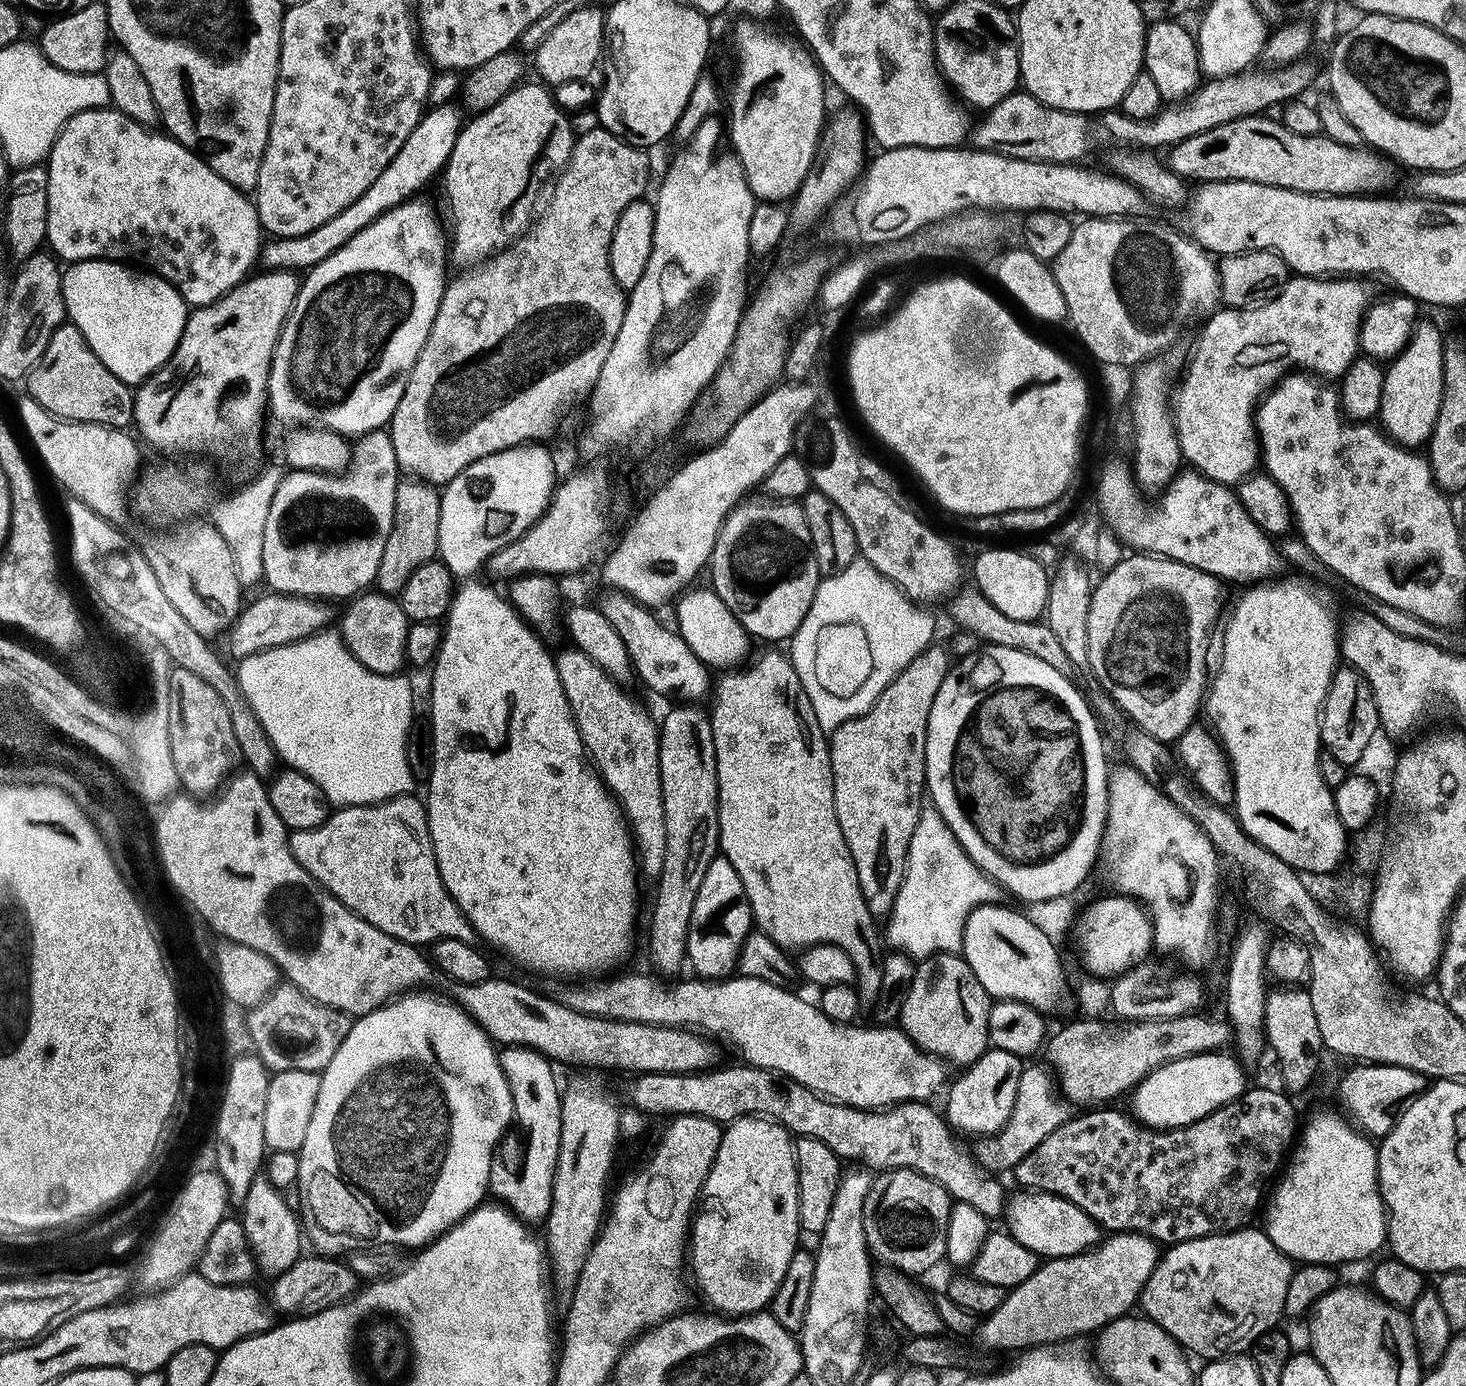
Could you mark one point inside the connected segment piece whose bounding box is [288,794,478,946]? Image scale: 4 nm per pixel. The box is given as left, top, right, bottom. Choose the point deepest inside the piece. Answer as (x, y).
(378, 859)

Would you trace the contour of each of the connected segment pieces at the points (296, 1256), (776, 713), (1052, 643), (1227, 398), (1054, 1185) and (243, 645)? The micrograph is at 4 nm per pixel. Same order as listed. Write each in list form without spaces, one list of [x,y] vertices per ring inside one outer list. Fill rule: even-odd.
[[[261,1174],[254,1178],[250,1186],[250,1194],[246,1194],[242,1205],[242,1223],[244,1233],[248,1239],[248,1245],[252,1251],[253,1261],[261,1273],[265,1272],[268,1278],[280,1276],[284,1271],[289,1270],[302,1257],[300,1251],[300,1240],[302,1244],[302,1228],[300,1232],[300,1220],[297,1210],[291,1209],[284,1201],[284,1193],[268,1181],[267,1175]]]
[[[764,652],[752,665],[737,667],[723,673],[720,681],[715,681],[714,696],[716,701],[710,707],[712,733],[714,734],[714,750],[716,751],[716,769],[718,770],[718,834],[720,835],[720,852],[738,870],[738,878],[742,878],[742,886],[746,890],[748,905],[752,911],[755,927],[765,932],[778,947],[785,950],[803,950],[813,944],[836,944],[845,949],[846,954],[854,962],[856,979],[855,987],[861,1003],[875,1003],[882,981],[882,968],[886,955],[882,934],[878,932],[877,917],[866,906],[866,898],[858,882],[858,870],[854,866],[854,858],[850,854],[850,846],[846,846],[846,838],[842,838],[842,826],[838,826],[838,814],[834,806],[834,774],[828,742],[829,733],[820,725],[814,714],[814,706],[810,706],[810,698],[794,670],[791,659],[780,652]]]
[[[974,586],[963,587],[948,603],[948,612],[961,631],[976,634],[983,643],[1006,646],[1007,649],[1022,650],[1041,658],[1048,666],[1053,666],[1059,672],[1069,673],[1071,664],[1066,658],[1066,652],[1059,645],[1057,635],[1041,621],[1028,621],[1007,618]]]
[[[1293,275],[1286,282],[1286,286],[1270,302],[1259,304],[1256,308],[1229,308],[1221,307],[1203,321],[1204,329],[1196,340],[1195,346],[1191,349],[1184,365],[1182,375],[1174,388],[1174,403],[1171,405],[1172,417],[1175,420],[1176,436],[1180,443],[1180,452],[1183,456],[1183,463],[1189,469],[1201,472],[1206,478],[1210,478],[1219,484],[1229,486],[1239,485],[1240,481],[1257,471],[1262,460],[1260,441],[1256,434],[1256,410],[1261,400],[1293,370],[1303,370],[1308,374],[1315,374],[1320,378],[1340,378],[1347,369],[1355,362],[1360,352],[1360,321],[1364,319],[1364,310],[1370,303],[1368,288],[1363,279],[1360,278],[1325,278],[1323,276],[1297,276]]]
[[[1249,1087],[1237,1100],[1231,1100],[1226,1106],[1206,1114],[1206,1118],[1181,1128],[1165,1128],[1163,1130],[1145,1128],[1139,1120],[1133,1118],[1127,1111],[1124,1111],[1124,1113],[1112,1108],[1116,1106],[1100,1106],[1095,1110],[1085,1111],[1088,1112],[1085,1116],[1073,1115],[1062,1126],[1058,1126],[1058,1130],[1054,1130],[1054,1134],[1046,1134],[1046,1138],[1042,1138],[1042,1142],[1038,1142],[1038,1146],[1034,1146],[1034,1150],[1030,1150],[1030,1154],[1026,1154],[1026,1158],[1022,1158],[1022,1162],[1018,1162],[1018,1166],[1014,1170],[1014,1177],[1016,1176],[1021,1189],[1049,1192],[1074,1202],[1074,1206],[1086,1210],[1086,1214],[1090,1214],[1090,1218],[1094,1218],[1094,1222],[1108,1234],[1141,1232],[1144,1236],[1149,1236],[1151,1240],[1155,1240],[1157,1245],[1171,1246],[1194,1238],[1212,1236],[1215,1232],[1237,1232],[1240,1228],[1249,1227],[1253,1223],[1252,1215],[1256,1211],[1258,1211],[1257,1213],[1261,1211],[1266,1189],[1269,1187],[1268,1179],[1272,1175],[1275,1177],[1278,1169],[1285,1163],[1286,1153],[1293,1147],[1294,1137],[1298,1132],[1298,1124],[1296,1128],[1296,1108],[1292,1105],[1293,1097],[1287,1091],[1277,1088]]]
[[[265,591],[265,596],[252,600],[241,607],[236,615],[236,620],[223,637],[224,644],[228,647],[227,655],[233,661],[239,662],[247,656],[265,652],[278,646],[286,646],[298,642],[302,638],[312,636],[316,632],[325,631],[328,624],[333,623],[333,605],[331,603],[314,600],[311,596],[287,596],[281,592]]]

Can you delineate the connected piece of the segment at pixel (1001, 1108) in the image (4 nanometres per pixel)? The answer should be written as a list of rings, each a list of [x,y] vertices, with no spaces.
[[[989,1047],[979,1058],[960,1072],[961,1076],[951,1084],[948,1092],[948,1112],[946,1119],[957,1133],[973,1132],[973,1137],[990,1136],[998,1132],[1000,1127],[1010,1118],[1010,1110],[1014,1110],[1014,1098],[1018,1094],[1018,1078],[1022,1071],[1021,1057],[1010,1054],[1006,1050]]]

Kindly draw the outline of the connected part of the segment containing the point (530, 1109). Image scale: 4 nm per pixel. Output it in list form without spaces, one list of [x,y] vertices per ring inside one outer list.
[[[508,1046],[499,1057],[502,1074],[510,1086],[514,1124],[520,1129],[516,1132],[516,1144],[505,1143],[493,1156],[488,1191],[513,1216],[525,1222],[543,1221],[550,1210],[558,1162],[562,1088],[556,1085],[553,1061],[541,1059],[531,1048]]]

